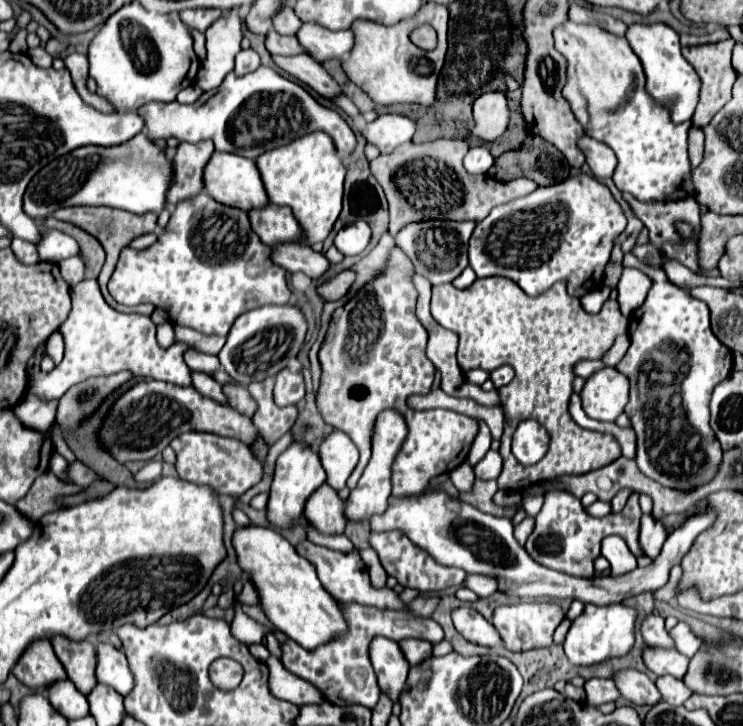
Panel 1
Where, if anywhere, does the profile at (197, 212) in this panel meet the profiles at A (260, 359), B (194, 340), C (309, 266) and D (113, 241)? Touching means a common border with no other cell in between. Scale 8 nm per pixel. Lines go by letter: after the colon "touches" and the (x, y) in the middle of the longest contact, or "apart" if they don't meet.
A: touches (253, 308)
B: touches (199, 331)
C: touches (277, 263)
D: touches (117, 261)

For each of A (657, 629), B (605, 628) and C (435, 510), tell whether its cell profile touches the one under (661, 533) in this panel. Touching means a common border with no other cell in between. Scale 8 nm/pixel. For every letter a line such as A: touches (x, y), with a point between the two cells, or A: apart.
A: apart
B: apart
C: touches (662, 546)

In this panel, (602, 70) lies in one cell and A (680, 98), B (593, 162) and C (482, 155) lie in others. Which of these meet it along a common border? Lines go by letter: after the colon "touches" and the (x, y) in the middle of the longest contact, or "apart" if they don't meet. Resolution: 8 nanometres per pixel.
A: touches (647, 90)
B: touches (609, 147)
C: apart

